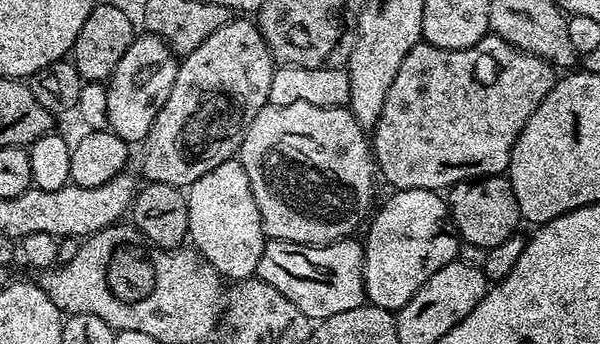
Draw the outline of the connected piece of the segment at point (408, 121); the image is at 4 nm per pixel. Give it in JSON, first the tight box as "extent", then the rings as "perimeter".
{"extent":[372,33,556,192],"perimeter":[[[487,33],[486,37],[481,38],[475,46],[469,46],[463,50],[445,50],[444,48],[436,48],[431,42],[418,41],[405,56],[403,64],[400,65],[400,70],[384,99],[380,118],[372,129],[372,153],[377,173],[381,177],[383,174],[391,182],[391,187],[394,190],[420,188],[421,190],[437,190],[439,192],[455,186],[458,182],[468,182],[471,178],[493,178],[505,175],[510,169],[512,148],[516,144],[524,124],[528,124],[532,112],[536,112],[536,108],[540,108],[544,96],[548,96],[548,92],[552,92],[555,81],[556,70],[549,62],[545,62],[543,58],[525,54],[520,48],[508,44],[502,38],[496,37],[495,34]]]}

